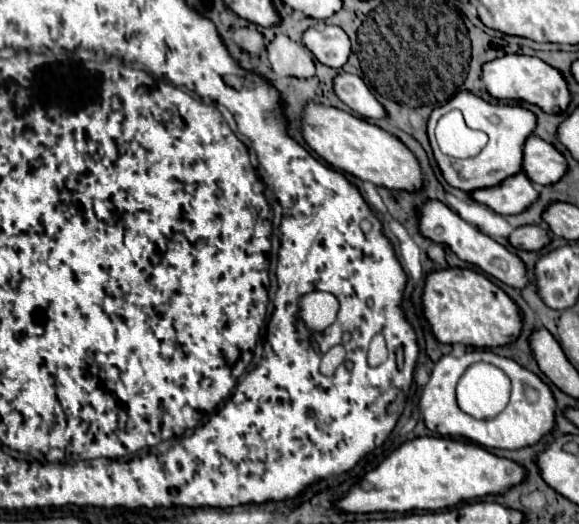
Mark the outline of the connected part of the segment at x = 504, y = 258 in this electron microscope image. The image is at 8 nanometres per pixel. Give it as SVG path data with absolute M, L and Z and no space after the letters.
M426 201L426 205L420 209L422 217L420 217L420 233L436 243L444 243L448 245L462 261L472 263L476 267L480 267L484 273L492 275L494 279L516 287L516 289L524 289L528 285L528 273L526 273L526 265L524 261L508 251L504 245L496 243L492 237L484 235L480 229L472 227L470 223L466 223L462 217L458 217L458 213L454 213L450 207L446 207L440 201Z

